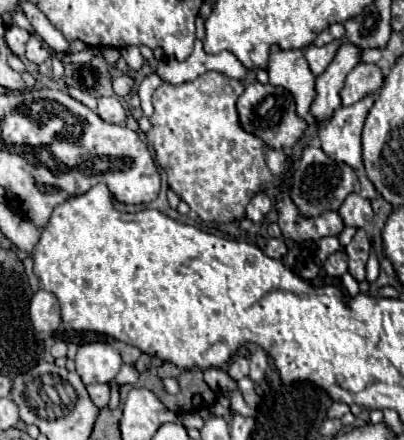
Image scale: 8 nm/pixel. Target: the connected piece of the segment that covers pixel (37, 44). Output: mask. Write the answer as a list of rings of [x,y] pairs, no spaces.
[[[31,36],[31,40],[27,42],[27,60],[35,62],[35,64],[43,64],[49,56],[51,56],[51,52],[43,44],[43,40],[37,36]]]

